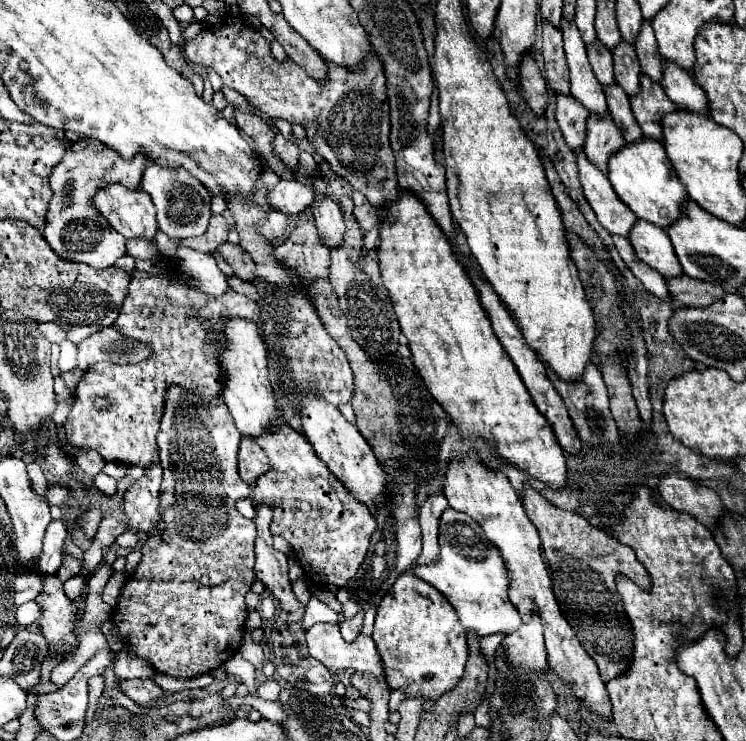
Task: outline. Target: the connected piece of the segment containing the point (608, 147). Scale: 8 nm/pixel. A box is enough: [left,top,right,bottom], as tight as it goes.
[583,114,625,176]

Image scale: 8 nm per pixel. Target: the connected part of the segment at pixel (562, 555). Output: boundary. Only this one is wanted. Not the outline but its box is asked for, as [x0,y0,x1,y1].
[521,484,651,682]

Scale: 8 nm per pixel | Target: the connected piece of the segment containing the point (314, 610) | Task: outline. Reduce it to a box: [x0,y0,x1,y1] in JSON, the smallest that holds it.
[303,596,339,628]

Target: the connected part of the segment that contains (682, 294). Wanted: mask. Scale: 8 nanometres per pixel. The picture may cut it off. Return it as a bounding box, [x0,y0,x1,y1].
[667,276,725,306]

